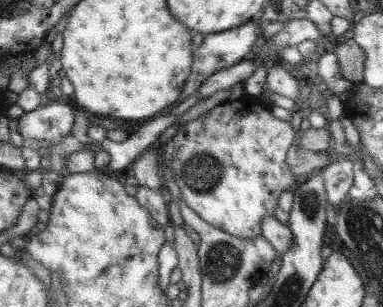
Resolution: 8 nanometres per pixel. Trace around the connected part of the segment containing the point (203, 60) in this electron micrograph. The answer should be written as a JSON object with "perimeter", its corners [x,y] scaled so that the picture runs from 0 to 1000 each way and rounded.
{"perimeter":[[[666,59],[608,94],[590,94],[572,107],[535,111],[527,143],[509,153],[504,166],[499,241],[493,241],[493,254],[483,261],[478,300],[467,303],[467,332],[509,306],[514,287],[520,287],[548,244],[556,244],[561,231],[603,218],[603,212],[629,202],[634,186],[648,189],[648,176],[661,166],[668,147],[671,124],[681,117],[681,81],[684,72],[674,59]]]}

